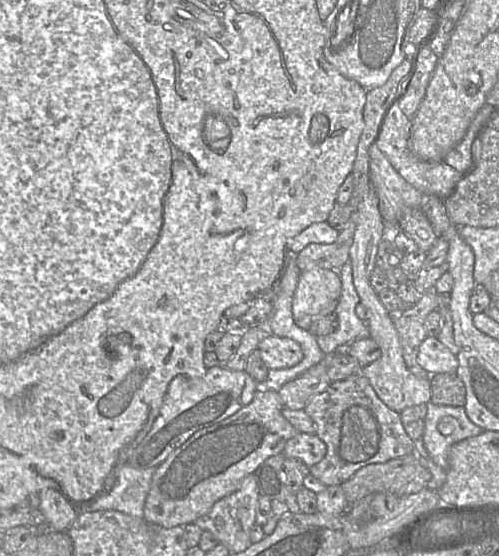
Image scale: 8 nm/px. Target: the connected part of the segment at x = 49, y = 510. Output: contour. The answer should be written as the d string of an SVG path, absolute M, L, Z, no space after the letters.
M53 488L39 492L40 510L45 516L45 524L51 531L66 532L78 515L78 512L66 498Z

